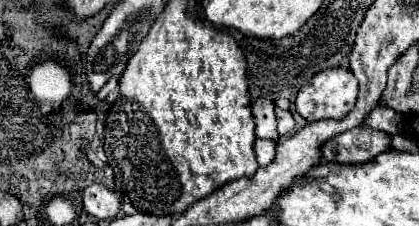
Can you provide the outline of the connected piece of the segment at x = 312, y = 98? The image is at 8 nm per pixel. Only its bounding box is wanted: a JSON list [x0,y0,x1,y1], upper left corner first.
[296,69,358,121]

